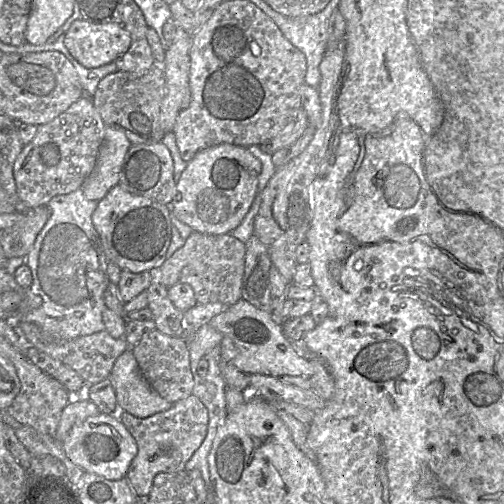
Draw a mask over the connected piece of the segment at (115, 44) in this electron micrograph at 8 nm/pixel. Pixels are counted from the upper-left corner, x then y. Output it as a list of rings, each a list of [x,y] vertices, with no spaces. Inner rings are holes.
[[[75,20],[64,34],[64,44],[71,56],[86,68],[114,62],[130,47],[131,36],[117,23],[92,23]]]

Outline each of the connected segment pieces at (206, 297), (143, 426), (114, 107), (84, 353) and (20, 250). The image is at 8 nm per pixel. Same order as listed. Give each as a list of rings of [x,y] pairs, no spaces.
[[[194,232],[185,239],[184,245],[167,257],[154,272],[154,280],[158,280],[166,288],[178,283],[191,286],[197,303],[222,303],[234,305],[242,298],[242,278],[245,263],[245,243],[229,234],[209,235]]]
[[[194,395],[179,400],[163,412],[147,418],[138,418],[123,411],[117,418],[137,442],[138,452],[130,464],[126,478],[139,500],[149,495],[153,479],[158,473],[173,473],[185,470],[186,463],[203,443],[208,431],[208,410]]]
[[[154,64],[140,71],[115,71],[102,78],[92,101],[105,126],[115,128],[125,134],[133,144],[161,142],[163,133],[159,115],[165,95],[165,73],[162,65]]]
[[[20,322],[15,328],[22,332],[30,345],[75,370],[85,384],[96,384],[109,378],[117,358],[129,349],[129,344],[124,338],[113,338],[107,330],[66,341],[47,342],[41,329],[32,322]]]
[[[47,206],[29,209],[22,219],[1,231],[1,245],[8,259],[26,257],[50,216]]]

